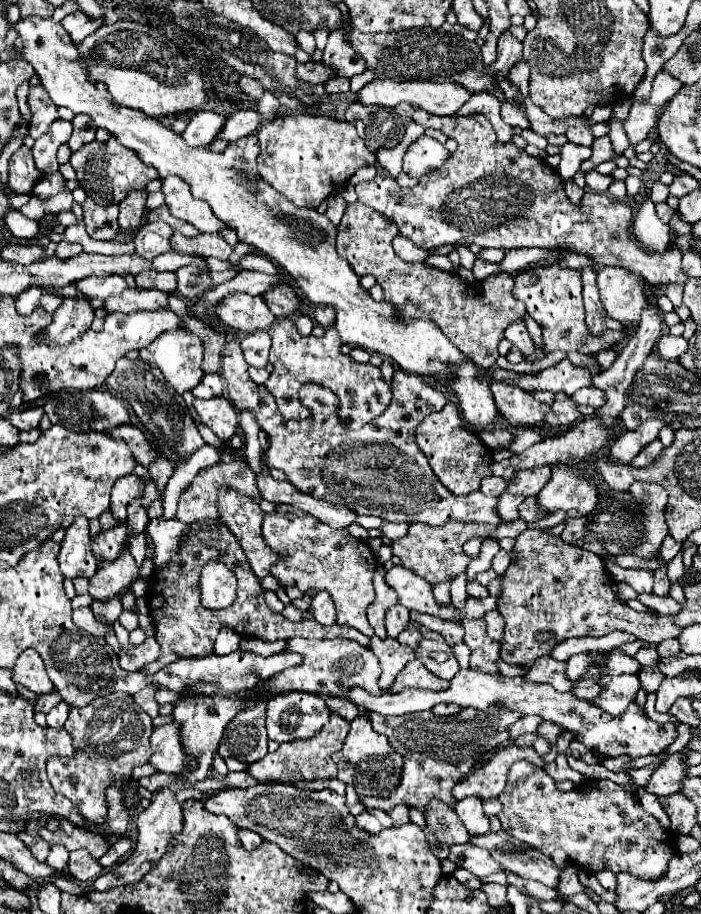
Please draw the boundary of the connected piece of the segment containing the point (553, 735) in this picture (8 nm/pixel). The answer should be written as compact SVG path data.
M543 722L543 724L537 728L537 736L545 738L545 740L549 742L549 746L555 746L559 734L561 734L561 728L555 726L555 724L551 724L551 722Z

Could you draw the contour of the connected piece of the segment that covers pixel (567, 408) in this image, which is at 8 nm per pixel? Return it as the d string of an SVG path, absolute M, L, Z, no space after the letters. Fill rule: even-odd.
M555 394L555 402L551 410L545 416L545 422L549 426L571 426L577 420L581 420L581 412L573 404L573 400L567 394Z

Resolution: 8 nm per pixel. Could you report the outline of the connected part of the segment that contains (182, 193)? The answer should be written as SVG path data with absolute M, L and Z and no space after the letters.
M179 176L161 178L161 192L165 194L165 204L169 212L175 218L191 222L201 232L217 232L227 226L221 220L217 220L209 204L191 196L189 186Z

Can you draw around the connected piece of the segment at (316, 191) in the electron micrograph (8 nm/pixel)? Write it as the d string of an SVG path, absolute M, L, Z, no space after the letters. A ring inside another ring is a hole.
M279 116L277 120L263 124L257 136L261 146L261 154L257 158L259 176L299 208L317 208L359 168L375 166L377 160L375 152L371 152L357 136L353 124L331 116Z

